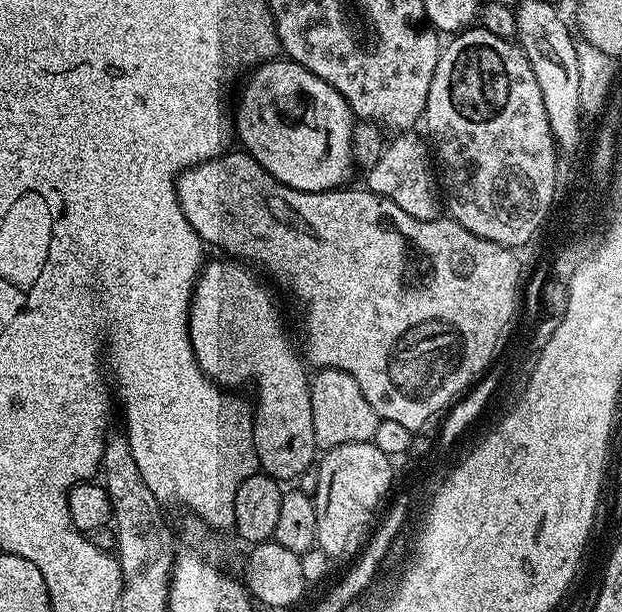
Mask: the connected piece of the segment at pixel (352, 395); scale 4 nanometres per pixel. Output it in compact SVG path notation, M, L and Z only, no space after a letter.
M322 368L314 371L309 382L311 395L309 404L313 408L313 436L316 447L326 452L341 444L372 441L377 432L380 418L373 408L369 408L369 400L357 388L357 380L349 372L341 372L337 368Z

